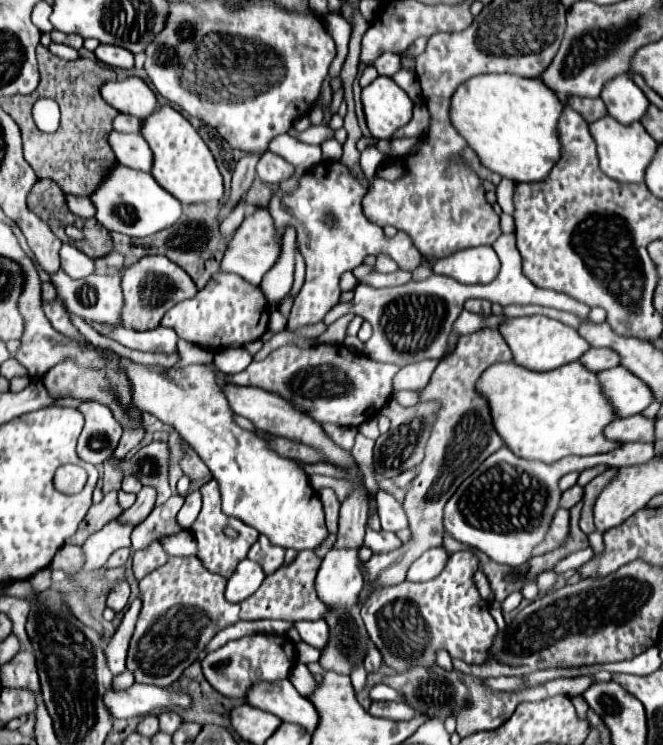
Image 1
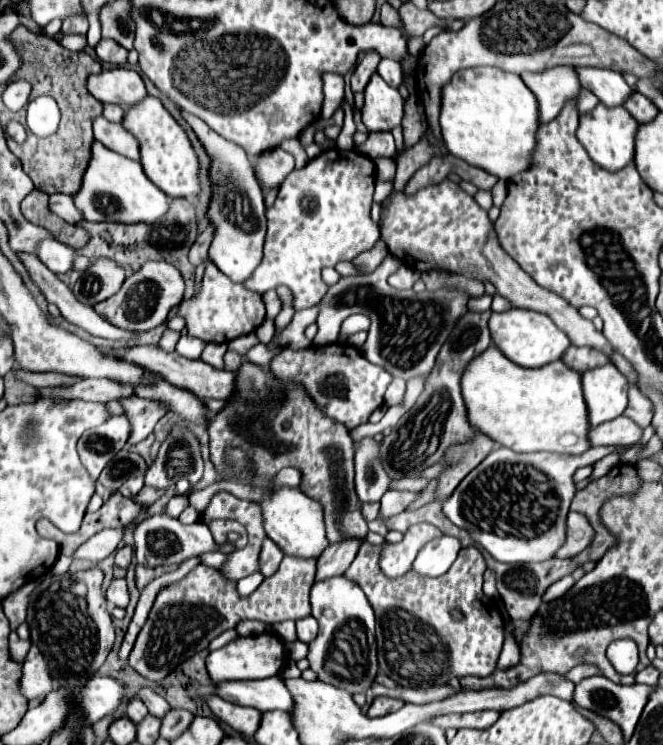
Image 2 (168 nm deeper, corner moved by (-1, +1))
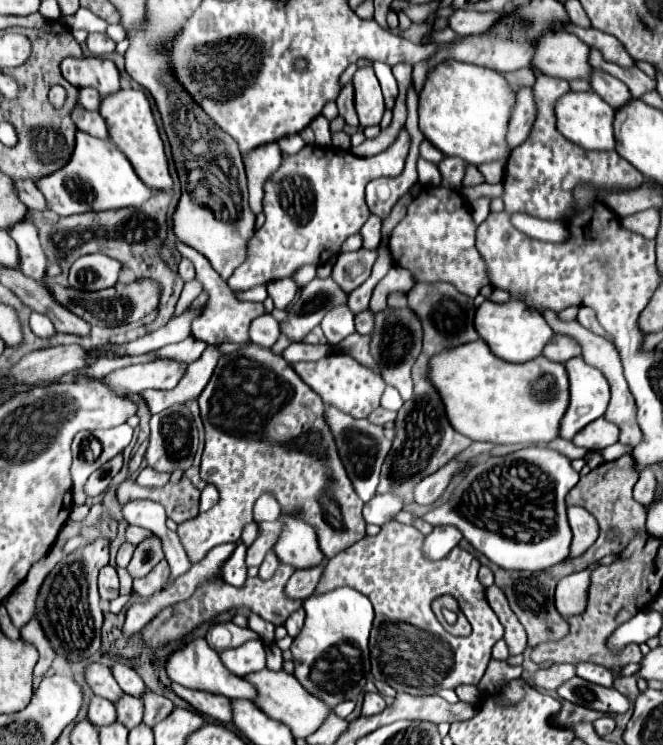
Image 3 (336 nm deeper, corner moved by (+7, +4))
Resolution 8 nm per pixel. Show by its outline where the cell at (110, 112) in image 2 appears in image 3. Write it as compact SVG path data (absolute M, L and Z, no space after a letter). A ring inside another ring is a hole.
M81 87L79 89L79 105L89 109L89 111L97 111L101 103L101 95L97 95L97 91L93 91L91 87Z

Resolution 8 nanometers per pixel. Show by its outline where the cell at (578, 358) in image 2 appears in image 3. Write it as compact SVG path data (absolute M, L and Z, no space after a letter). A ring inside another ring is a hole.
M555 333L553 339L549 339L549 343L545 345L543 355L545 355L549 361L565 363L567 359L573 359L573 357L581 355L581 347L579 347L579 343L577 343L573 337Z

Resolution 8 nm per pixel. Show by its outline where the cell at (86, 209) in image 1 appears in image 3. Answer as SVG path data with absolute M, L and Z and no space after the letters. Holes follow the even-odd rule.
M31 179L13 181L13 189L17 191L17 197L25 203L27 209L39 209L39 211L45 209L45 197L41 195L41 191L35 187Z

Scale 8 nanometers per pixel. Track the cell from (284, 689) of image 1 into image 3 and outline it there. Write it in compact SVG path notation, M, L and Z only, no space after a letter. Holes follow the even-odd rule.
M197 637L191 639L189 643L185 643L183 647L179 647L177 651L173 651L171 655L167 655L165 661L165 671L169 675L171 681L189 687L189 689L199 689L199 691L209 691L209 693L219 693L225 695L229 699L253 699L257 695L255 687L251 683L247 683L245 679L233 675L229 669L223 667L219 653L213 651L205 639Z

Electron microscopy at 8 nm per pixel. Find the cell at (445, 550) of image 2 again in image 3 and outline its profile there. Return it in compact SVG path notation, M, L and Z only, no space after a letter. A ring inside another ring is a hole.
M435 527L423 545L423 553L427 559L435 561L441 559L445 553L449 553L459 541L463 539L463 535L457 531L457 527Z

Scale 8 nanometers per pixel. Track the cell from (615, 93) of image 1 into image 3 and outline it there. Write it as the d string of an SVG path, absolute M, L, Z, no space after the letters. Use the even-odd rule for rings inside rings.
M549 31L549 35L541 35L539 43L535 43L535 55L533 55L533 67L543 71L545 75L551 77L561 77L561 79L589 79L591 65L589 65L589 45L585 45L577 35L567 33L567 31Z

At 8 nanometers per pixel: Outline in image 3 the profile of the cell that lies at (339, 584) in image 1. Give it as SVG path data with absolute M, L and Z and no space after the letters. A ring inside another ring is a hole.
M339 587L325 595L311 595L303 603L303 609L307 611L305 627L291 645L297 681L331 709L343 701L355 701L369 675L367 639L373 623L371 601L355 589Z

